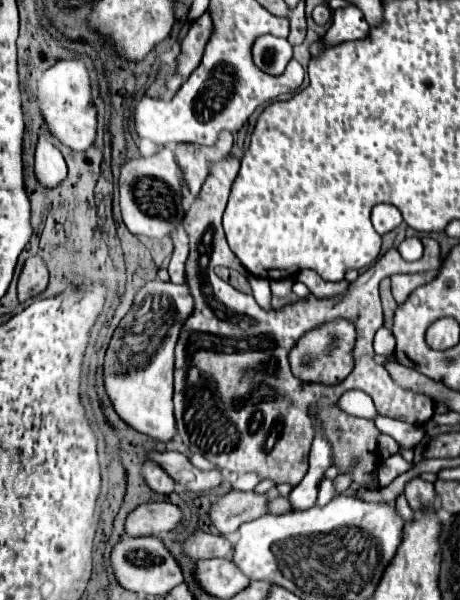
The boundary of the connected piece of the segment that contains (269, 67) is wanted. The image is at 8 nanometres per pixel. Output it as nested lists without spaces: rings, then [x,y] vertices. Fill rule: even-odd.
[[[271,34],[259,36],[253,44],[253,60],[267,74],[283,74],[287,62],[291,60],[293,48],[287,38],[277,38]]]

